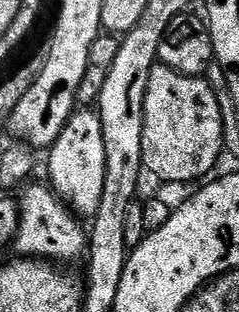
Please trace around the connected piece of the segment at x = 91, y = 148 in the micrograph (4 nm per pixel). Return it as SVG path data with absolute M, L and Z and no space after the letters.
M79 109L61 129L61 137L46 152L49 186L76 216L94 217L99 212L101 193L105 193L105 133L101 129L99 112Z

